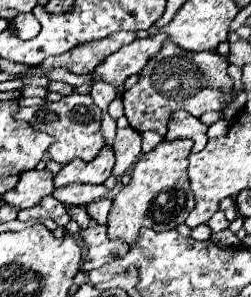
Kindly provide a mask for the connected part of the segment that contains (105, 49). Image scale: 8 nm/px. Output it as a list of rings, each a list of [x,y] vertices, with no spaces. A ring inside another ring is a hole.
[[[118,31],[110,37],[104,37],[104,41],[88,41],[88,45],[76,45],[76,49],[70,49],[68,53],[58,55],[58,57],[50,57],[50,59],[42,61],[40,67],[32,67],[30,73],[16,75],[16,79],[20,83],[26,83],[28,79],[42,77],[56,67],[64,67],[72,73],[92,73],[96,69],[96,65],[100,65],[104,61],[104,57],[118,51],[122,45],[132,43],[134,39],[136,39],[136,33]]]

